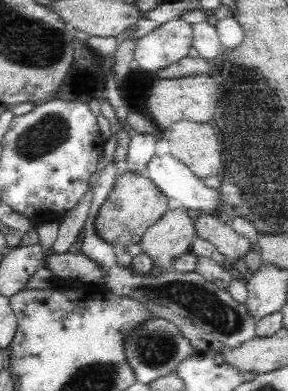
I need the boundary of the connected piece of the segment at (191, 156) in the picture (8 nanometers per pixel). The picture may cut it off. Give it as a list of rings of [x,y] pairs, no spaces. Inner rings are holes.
[[[180,120],[162,130],[162,138],[170,146],[170,154],[184,162],[194,176],[206,180],[222,170],[220,140],[212,124]]]

